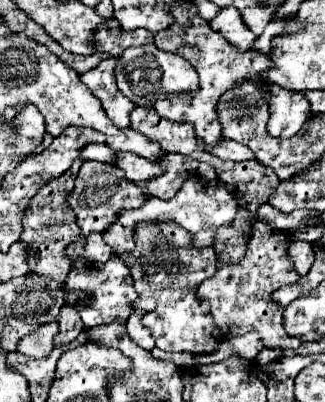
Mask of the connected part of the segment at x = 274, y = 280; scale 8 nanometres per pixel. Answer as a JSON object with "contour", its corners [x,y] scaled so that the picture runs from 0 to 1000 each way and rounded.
{"contour":[[[800,542],[782,552],[775,592],[782,597],[763,602],[757,637],[726,657],[677,667],[671,682],[658,682],[658,692],[622,701],[609,731],[622,731],[622,741],[646,741],[652,786],[671,821],[683,826],[683,841],[726,841],[788,821],[800,826],[825,866],[880,868],[892,858],[880,853],[886,838],[874,821],[874,766],[837,751],[831,736],[862,711],[886,711],[905,697],[923,697],[917,677],[905,672],[905,652],[886,632],[886,617],[905,602],[905,592],[892,592],[892,582],[862,577],[855,567],[831,562],[818,547]]]}

